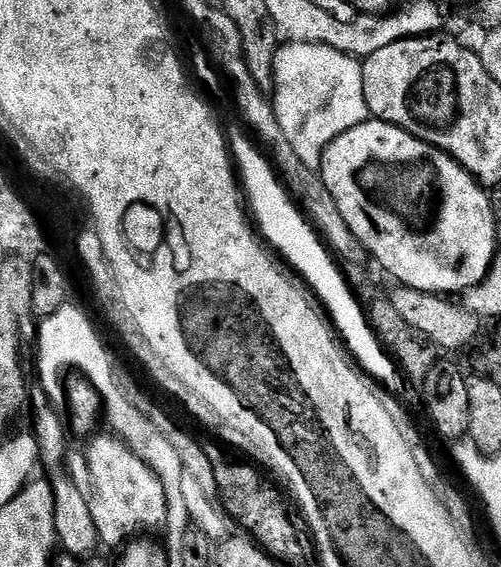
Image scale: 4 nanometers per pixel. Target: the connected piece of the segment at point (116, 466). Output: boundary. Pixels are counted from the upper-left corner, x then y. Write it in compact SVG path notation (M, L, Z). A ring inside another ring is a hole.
M104 433L88 439L85 458L74 460L71 477L91 508L98 539L104 545L106 542L109 546L121 548L130 540L144 535L141 534L144 530L162 529L169 509L159 476L155 476L147 463L120 437Z

